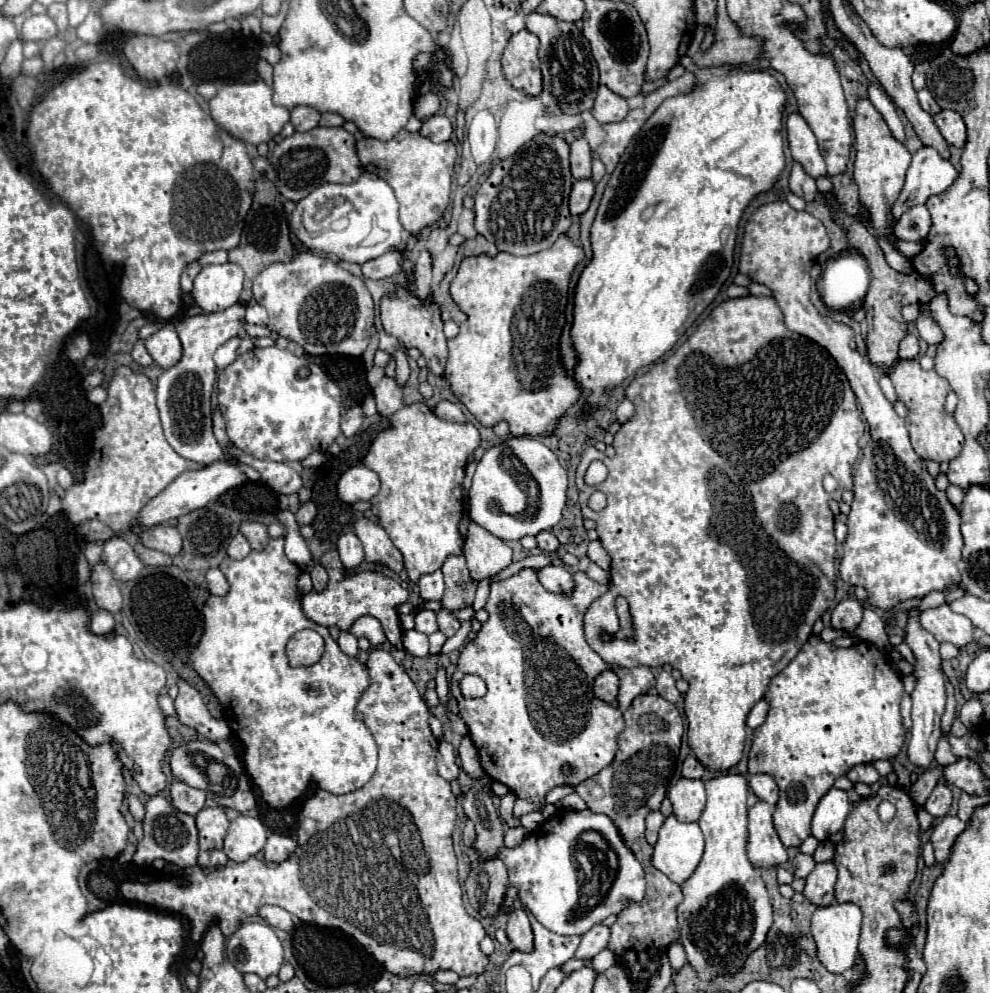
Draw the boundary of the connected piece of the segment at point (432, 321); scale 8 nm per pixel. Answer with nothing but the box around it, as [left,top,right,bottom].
[380,289,448,377]

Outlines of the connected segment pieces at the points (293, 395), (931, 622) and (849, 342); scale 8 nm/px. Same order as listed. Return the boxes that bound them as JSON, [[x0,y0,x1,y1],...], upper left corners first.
[[218,347,340,461],[920,605,974,647],[738,201,962,609]]

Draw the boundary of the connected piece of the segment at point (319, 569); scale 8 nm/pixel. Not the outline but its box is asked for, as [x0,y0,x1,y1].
[310,565,328,591]

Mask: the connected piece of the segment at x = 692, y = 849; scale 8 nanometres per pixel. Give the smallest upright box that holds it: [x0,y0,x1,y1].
[652,817,704,885]

